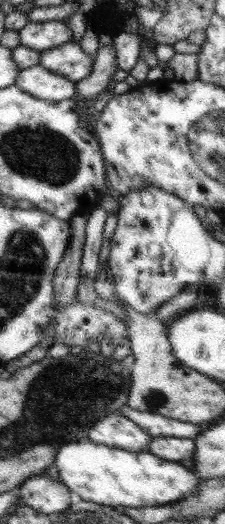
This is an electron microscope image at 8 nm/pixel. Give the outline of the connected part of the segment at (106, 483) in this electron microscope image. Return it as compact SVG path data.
M82 440L58 449L54 459L61 482L82 501L128 508L170 505L195 493L201 478L180 462L160 458L146 450L129 451Z

